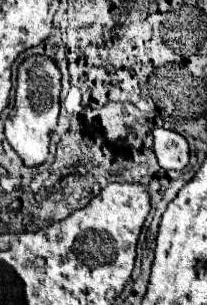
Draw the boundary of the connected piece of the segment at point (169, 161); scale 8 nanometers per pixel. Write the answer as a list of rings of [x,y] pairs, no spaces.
[[[155,129],[155,155],[163,169],[183,169],[189,163],[189,145],[187,139],[175,131],[167,129]]]

